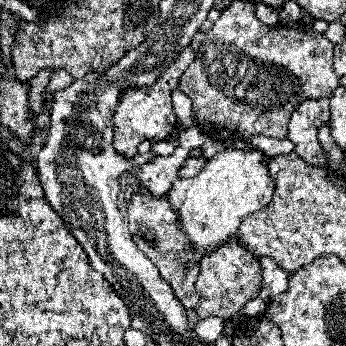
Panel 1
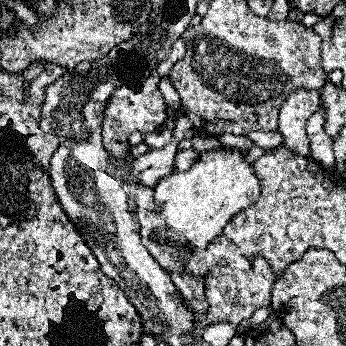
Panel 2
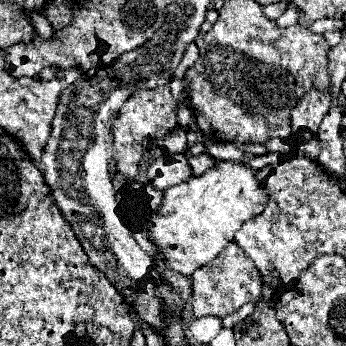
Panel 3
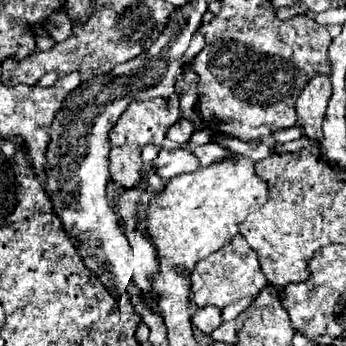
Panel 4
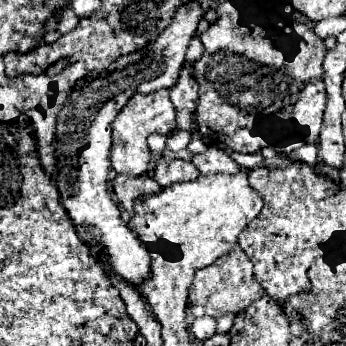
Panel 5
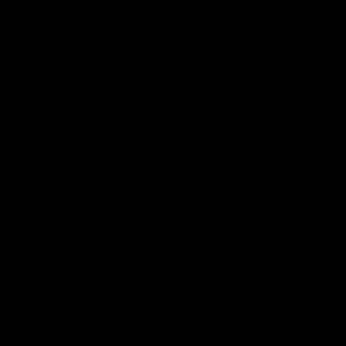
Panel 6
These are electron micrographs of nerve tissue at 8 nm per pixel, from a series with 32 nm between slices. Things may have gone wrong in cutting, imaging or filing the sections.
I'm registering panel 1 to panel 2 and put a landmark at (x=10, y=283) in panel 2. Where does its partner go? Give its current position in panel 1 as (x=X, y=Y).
(x=0, y=277)

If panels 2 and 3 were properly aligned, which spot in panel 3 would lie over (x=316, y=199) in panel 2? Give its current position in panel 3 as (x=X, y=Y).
(x=327, y=205)

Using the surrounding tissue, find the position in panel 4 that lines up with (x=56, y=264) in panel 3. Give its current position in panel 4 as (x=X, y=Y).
(x=53, y=273)

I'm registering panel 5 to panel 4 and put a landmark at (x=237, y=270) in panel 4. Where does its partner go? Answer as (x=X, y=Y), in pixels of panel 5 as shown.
(x=234, y=279)

